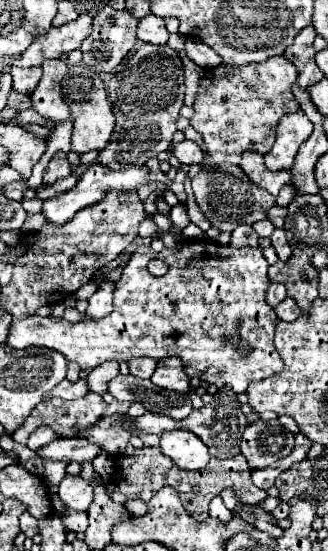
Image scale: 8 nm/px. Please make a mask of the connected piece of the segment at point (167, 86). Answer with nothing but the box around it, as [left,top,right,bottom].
[97,44,185,168]

